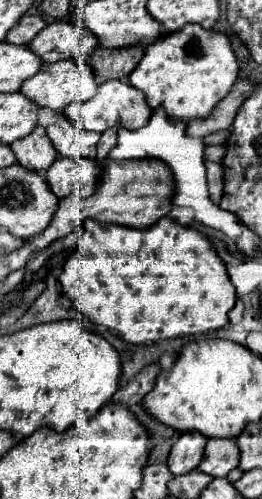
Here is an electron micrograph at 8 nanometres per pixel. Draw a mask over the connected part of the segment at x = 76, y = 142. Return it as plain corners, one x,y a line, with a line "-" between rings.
56,112
56,122
50,124
46,132
60,156
96,158
96,144
100,140
100,134
84,132
62,112

